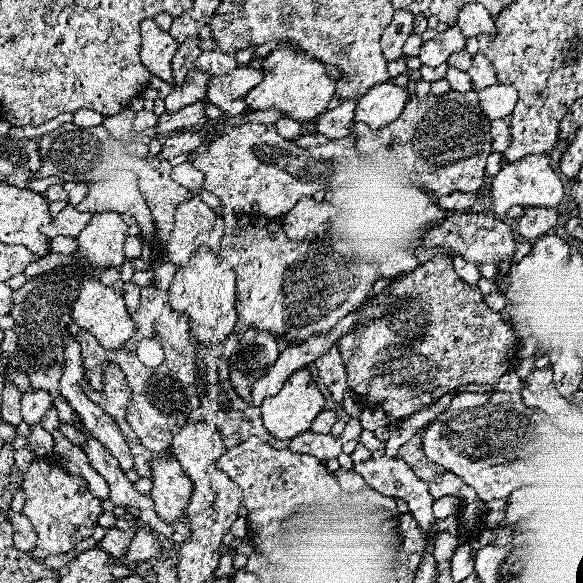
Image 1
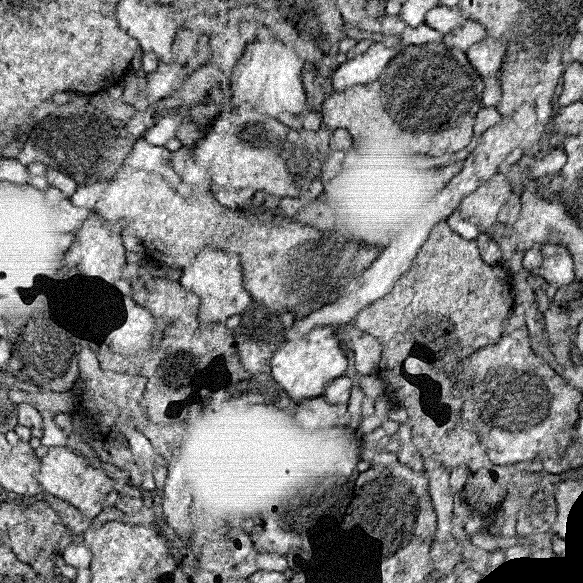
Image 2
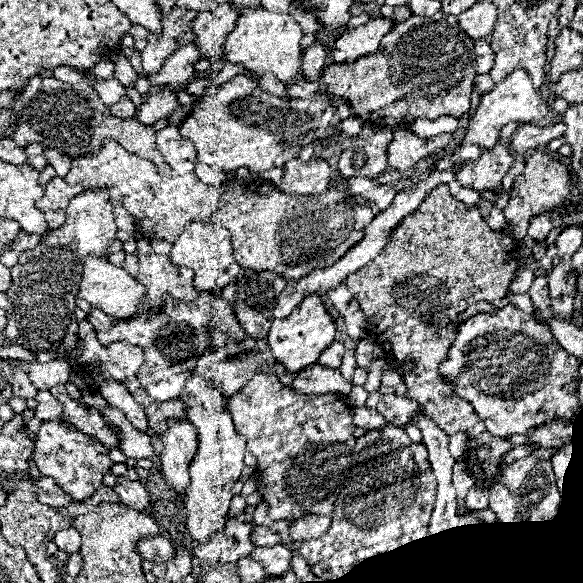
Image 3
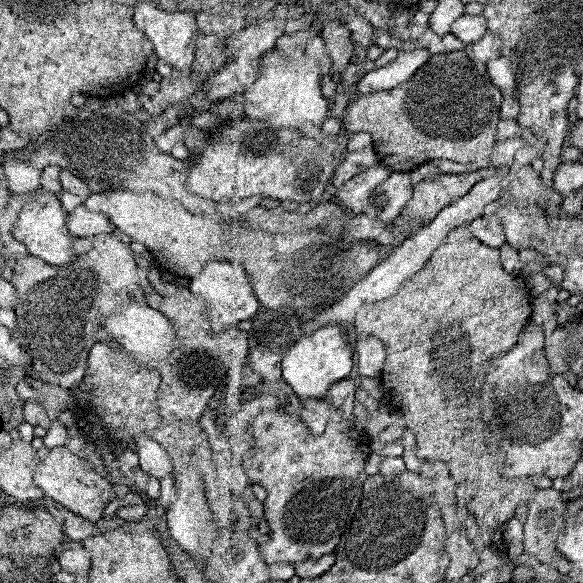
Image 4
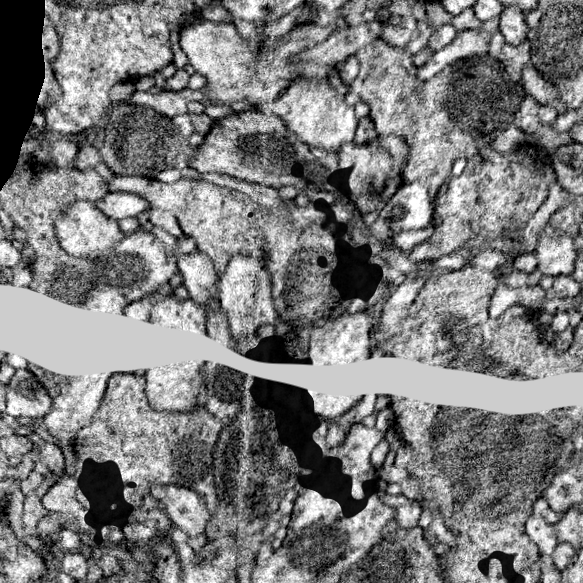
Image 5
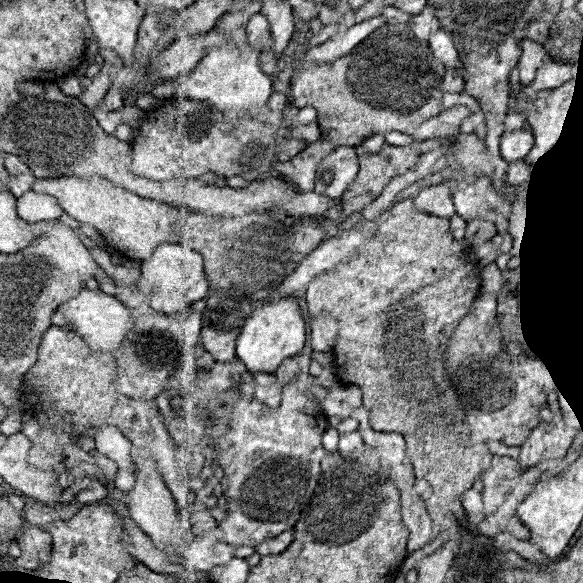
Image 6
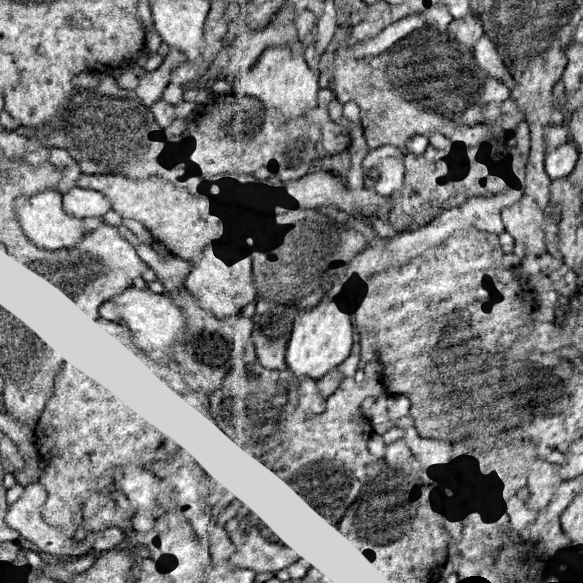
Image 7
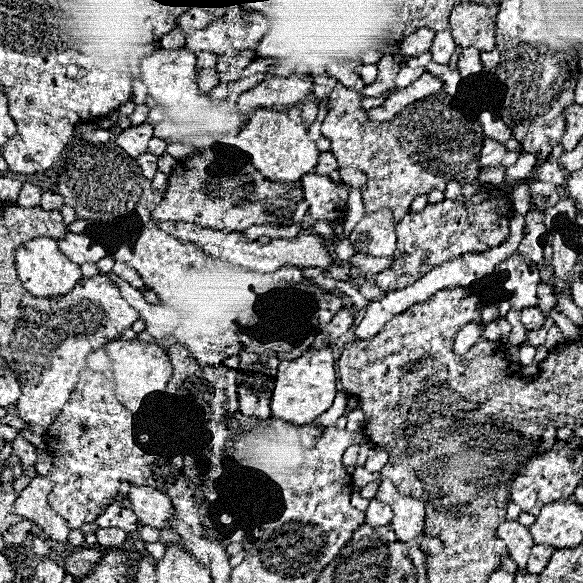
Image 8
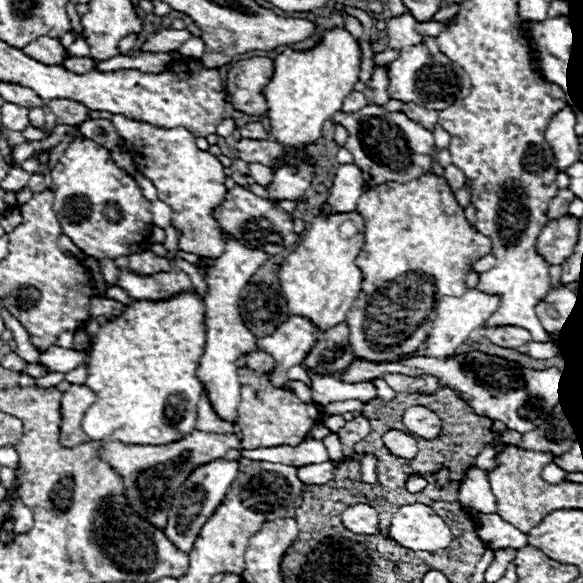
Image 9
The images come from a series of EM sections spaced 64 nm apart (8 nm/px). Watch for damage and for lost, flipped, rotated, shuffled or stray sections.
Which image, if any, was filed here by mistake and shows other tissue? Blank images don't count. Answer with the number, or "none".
9

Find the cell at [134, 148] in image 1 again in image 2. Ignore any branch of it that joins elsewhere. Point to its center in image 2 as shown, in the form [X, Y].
[139, 125]

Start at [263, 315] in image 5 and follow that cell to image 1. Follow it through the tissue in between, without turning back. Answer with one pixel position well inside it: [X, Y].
[209, 293]

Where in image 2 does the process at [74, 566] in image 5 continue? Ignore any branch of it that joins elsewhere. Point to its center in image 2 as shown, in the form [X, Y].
[79, 555]

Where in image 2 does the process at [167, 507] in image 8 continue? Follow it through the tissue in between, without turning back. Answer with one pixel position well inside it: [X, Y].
[139, 443]

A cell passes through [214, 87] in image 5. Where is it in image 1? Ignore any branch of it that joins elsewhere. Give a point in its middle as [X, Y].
[157, 48]

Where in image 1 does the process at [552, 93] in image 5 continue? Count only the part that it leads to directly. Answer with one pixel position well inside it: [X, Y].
[495, 103]

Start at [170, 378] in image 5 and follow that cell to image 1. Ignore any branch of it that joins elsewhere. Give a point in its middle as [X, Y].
[99, 310]

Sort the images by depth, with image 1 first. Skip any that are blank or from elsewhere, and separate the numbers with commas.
1, 3, 2, 4, 6, 7, 8, 5

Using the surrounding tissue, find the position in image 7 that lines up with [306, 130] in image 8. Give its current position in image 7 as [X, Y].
[306, 69]

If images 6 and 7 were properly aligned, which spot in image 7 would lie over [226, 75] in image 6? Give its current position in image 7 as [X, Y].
[280, 71]

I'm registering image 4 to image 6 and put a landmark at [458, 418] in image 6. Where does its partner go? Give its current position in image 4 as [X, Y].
[502, 448]

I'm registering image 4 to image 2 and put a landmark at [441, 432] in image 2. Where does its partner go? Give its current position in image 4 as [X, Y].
[448, 440]

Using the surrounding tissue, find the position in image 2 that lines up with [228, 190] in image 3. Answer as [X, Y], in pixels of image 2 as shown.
[244, 214]

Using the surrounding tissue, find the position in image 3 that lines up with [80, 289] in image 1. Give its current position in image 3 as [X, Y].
[80, 263]

